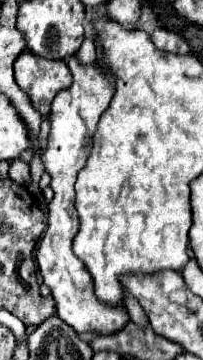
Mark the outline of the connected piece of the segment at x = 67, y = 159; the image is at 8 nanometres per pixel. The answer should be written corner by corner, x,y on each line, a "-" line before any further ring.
69,57
67,67
73,73
73,85
55,97
49,113
51,133
43,165
51,175
51,189
55,191
55,197
49,203
47,231
37,245
37,265
43,283
51,289
51,295
57,305
57,317
61,321
71,325
77,333
93,331
97,335
111,335
115,331
121,331
129,323
129,313
127,309
117,309
115,305
101,305
101,301
97,301
97,295
93,293
93,279
89,277
85,265
81,265
81,261
77,261
73,253
73,237
77,235
75,179
89,157
93,145
91,139
97,129
99,117
113,97
113,81
99,65
83,67
77,57

